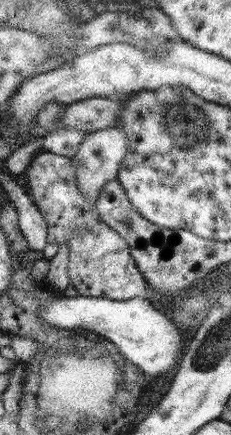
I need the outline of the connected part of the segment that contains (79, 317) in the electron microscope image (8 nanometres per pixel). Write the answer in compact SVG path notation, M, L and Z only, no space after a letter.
M62 297L38 307L38 316L48 326L60 330L76 328L88 330L109 340L117 349L135 363L148 378L161 377L180 360L180 351L184 344L183 332L172 323L172 319L156 307L152 299L140 297L127 301L114 301L107 298Z

